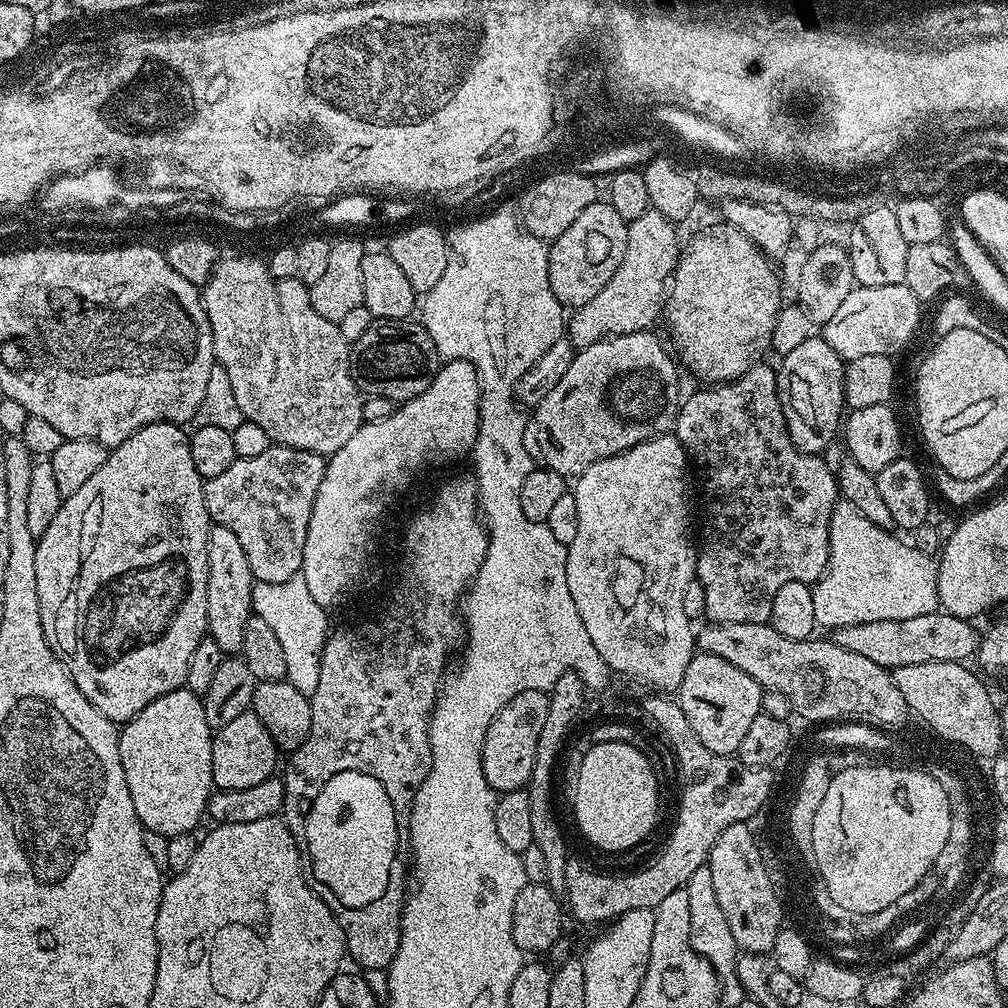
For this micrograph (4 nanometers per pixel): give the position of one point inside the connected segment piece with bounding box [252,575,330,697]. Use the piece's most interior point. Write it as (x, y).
(301, 626)

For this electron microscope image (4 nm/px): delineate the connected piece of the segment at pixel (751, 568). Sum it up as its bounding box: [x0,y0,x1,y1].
[674,362,838,624]

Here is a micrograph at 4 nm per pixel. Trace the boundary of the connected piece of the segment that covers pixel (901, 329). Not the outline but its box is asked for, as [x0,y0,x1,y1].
[822,284,921,362]

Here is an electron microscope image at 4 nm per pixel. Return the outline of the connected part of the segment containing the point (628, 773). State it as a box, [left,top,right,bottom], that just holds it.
[572,740,660,852]

